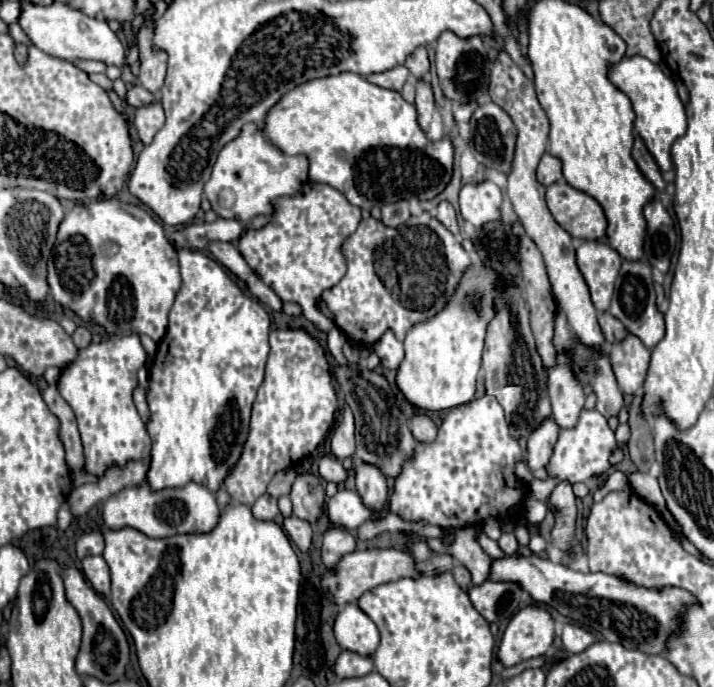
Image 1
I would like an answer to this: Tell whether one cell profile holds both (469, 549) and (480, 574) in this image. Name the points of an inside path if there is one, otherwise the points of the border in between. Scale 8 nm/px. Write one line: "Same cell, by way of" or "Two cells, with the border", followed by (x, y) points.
Same cell, by way of (479, 558)

